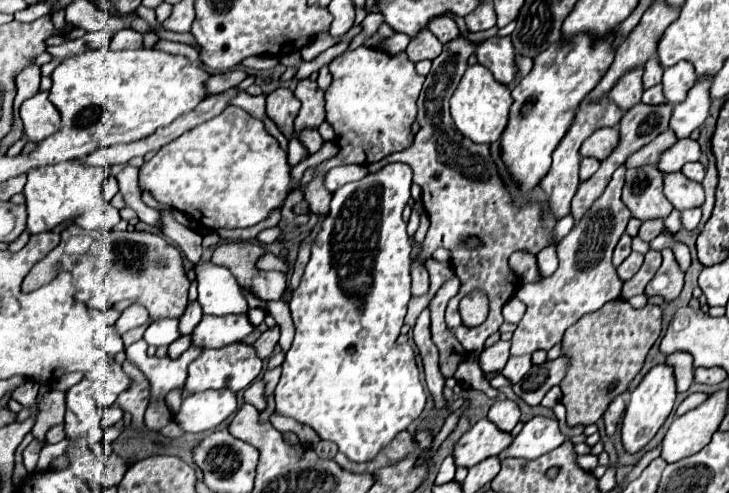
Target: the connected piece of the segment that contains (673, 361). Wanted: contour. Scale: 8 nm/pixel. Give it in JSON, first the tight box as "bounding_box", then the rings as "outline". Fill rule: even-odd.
{"bounding_box":[667,351,693,391],"outline":[[[677,351],[667,357],[667,363],[675,367],[675,379],[677,379],[677,391],[687,391],[693,383],[693,357],[685,351]]]}

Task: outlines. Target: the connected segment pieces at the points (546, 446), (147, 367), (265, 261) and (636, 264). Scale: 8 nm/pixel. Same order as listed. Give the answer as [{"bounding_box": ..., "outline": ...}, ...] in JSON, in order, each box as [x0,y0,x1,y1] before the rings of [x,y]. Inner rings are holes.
[{"bounding_box":[499,415,587,459],"outline":[[[535,415],[531,421],[525,423],[521,433],[515,437],[511,447],[503,453],[499,453],[499,459],[503,457],[523,457],[523,459],[537,459],[539,455],[545,455],[559,447],[563,441],[570,440],[574,444],[585,442],[587,436],[567,437],[561,433],[557,419],[549,419],[543,415]]]},{"bounding_box":[125,339,205,403],"outline":[[[143,339],[125,349],[127,361],[137,365],[151,385],[149,387],[151,403],[165,401],[167,393],[171,393],[173,389],[181,389],[187,379],[189,363],[195,361],[203,351],[205,351],[203,347],[195,345],[189,351],[185,351],[179,359],[157,359],[157,357],[147,355],[147,343]]]},{"bounding_box":[257,251,287,273],"outline":[[[265,251],[265,255],[257,261],[257,269],[277,269],[277,271],[287,273],[287,263],[285,259],[273,255],[271,251]]]},{"bounding_box":[617,251,643,281],"outline":[[[633,251],[633,253],[617,267],[617,273],[619,273],[619,277],[621,277],[623,281],[627,281],[627,279],[631,279],[631,277],[641,269],[641,265],[643,265],[643,255]]]}]

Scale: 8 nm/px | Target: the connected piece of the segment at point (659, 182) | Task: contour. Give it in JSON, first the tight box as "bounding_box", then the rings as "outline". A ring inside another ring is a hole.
{"bounding_box":[623,165,673,221],"outline":[[[645,165],[627,171],[623,187],[623,203],[633,217],[647,221],[655,217],[667,217],[673,205],[663,195],[663,175],[657,167]]]}

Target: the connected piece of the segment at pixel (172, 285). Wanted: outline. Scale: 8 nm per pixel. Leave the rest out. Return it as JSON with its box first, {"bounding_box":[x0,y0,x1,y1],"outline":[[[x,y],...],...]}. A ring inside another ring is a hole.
{"bounding_box":[23,225,191,319],"outline":[[[75,225],[63,229],[61,243],[55,247],[55,257],[45,257],[29,271],[29,277],[23,281],[23,291],[35,291],[41,285],[51,283],[51,279],[61,271],[71,271],[77,289],[103,293],[111,303],[133,299],[133,303],[139,303],[149,311],[151,319],[183,315],[191,281],[183,267],[183,255],[175,245],[149,231],[93,231],[93,245],[87,253],[67,255],[63,247],[73,233]],[[99,259],[101,273],[105,269],[105,277],[97,275]]]}

